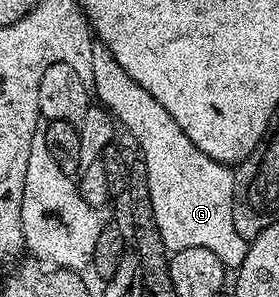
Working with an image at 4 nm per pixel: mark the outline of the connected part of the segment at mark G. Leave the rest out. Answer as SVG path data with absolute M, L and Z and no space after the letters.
M103 45L93 46L93 51L93 78L90 80L90 85L95 98L96 95L98 97L97 102L104 107L113 118L118 119L118 117L121 116L124 119L128 119L128 131L140 142L140 151L145 155L143 158L145 160L153 159L153 161L156 162L156 171L154 167L154 214L156 217L156 228L162 237L165 247L172 253L189 248L210 249L210 251L218 257L218 260L222 261L224 268L227 269L232 269L236 263L242 263L248 252L248 243L244 239L238 237L236 231L233 229L234 215L232 213L232 198L234 197L234 181L236 180L233 168L227 163L219 163L210 157L206 157L206 153L202 153L202 149L198 149L198 145L194 145L194 141L190 141L190 137L186 137L186 133L182 133L182 129L178 129L178 121L174 121L174 117L170 117L170 113L166 113L166 109L162 109L162 105L158 105L158 101L154 101L154 97L150 97L150 93L146 93L146 89L142 89L142 85L138 85L138 81L134 81L128 76L126 69L122 69L122 65L118 65L118 61L114 61L112 54L108 52Z

